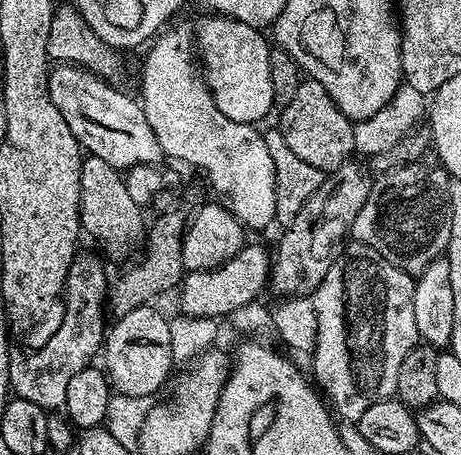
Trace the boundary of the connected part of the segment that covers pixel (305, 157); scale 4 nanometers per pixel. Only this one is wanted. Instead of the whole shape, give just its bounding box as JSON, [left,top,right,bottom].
[279,77,354,172]

